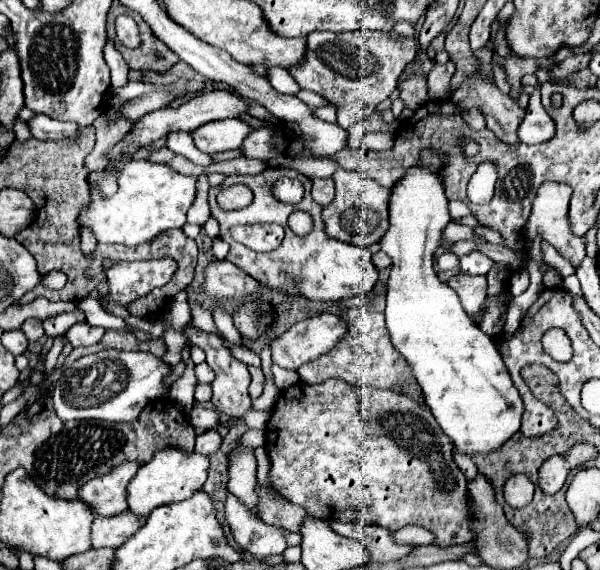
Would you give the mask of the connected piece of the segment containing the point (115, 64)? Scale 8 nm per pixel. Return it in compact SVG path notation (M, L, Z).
M112 42L106 44L104 58L106 58L106 62L108 62L110 70L112 70L112 86L114 86L114 88L126 86L126 84L128 84L128 70L130 70L130 68L128 68L128 64L124 62L122 54L120 54L116 48L112 48Z

